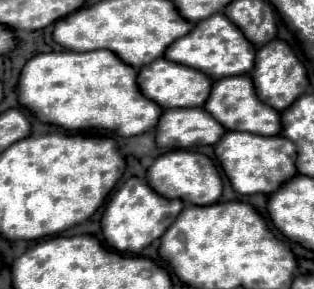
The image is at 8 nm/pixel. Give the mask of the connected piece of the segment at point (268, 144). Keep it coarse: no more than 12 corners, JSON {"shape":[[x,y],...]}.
{"shape":[[227,132],[215,156],[237,194],[297,174],[283,136]]}

